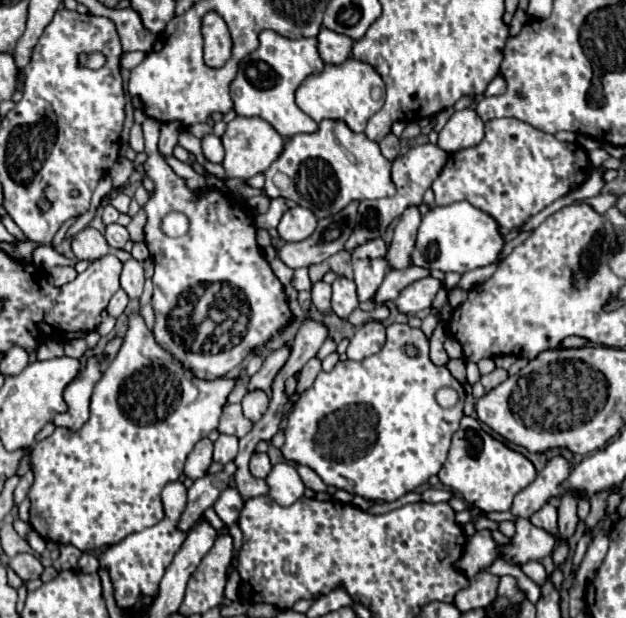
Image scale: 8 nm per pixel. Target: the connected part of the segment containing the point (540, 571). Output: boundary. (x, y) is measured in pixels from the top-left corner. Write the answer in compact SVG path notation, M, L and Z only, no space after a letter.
M530 561L530 563L524 563L524 565L520 565L520 569L536 583L536 585L542 585L542 583L546 583L546 571L544 571L544 565L542 563L538 563L538 561Z

